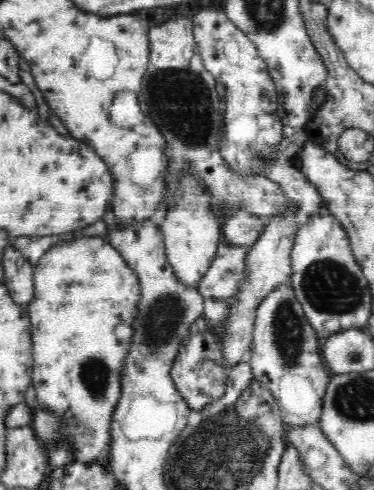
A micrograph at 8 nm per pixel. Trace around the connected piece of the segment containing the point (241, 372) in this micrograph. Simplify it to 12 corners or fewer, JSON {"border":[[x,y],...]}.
{"border":[[248,357],[230,367],[226,398],[200,414],[233,407],[254,383]]}

